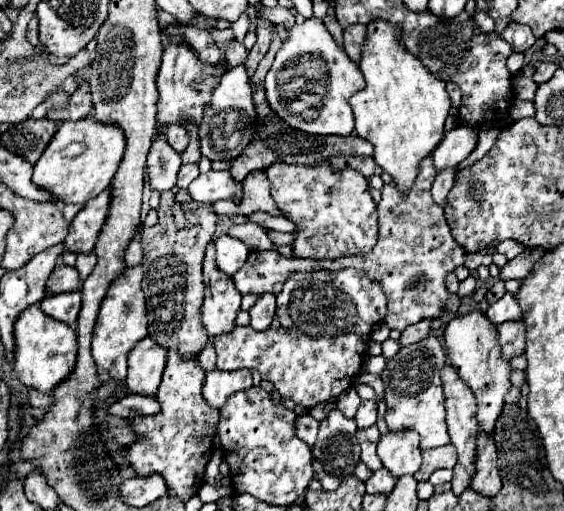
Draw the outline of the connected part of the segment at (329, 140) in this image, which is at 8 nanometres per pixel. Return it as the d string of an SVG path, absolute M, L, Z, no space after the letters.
M262 85L252 87L252 99L254 99L254 107L256 107L256 133L254 139L250 141L250 145L246 147L246 151L242 151L242 155L234 161L230 175L234 177L234 181L242 183L244 177L250 171L256 169L266 169L270 163L274 161L282 161L282 163L290 163L290 165L314 165L322 159L330 159L334 155L372 155L372 147L368 141L348 135L348 137L334 137L334 135L306 135L302 131L294 131L286 121L282 121L268 105L266 99L266 91Z

